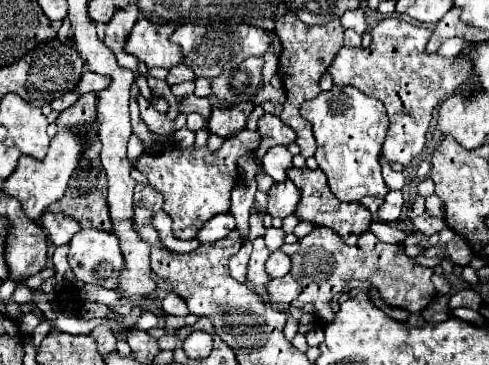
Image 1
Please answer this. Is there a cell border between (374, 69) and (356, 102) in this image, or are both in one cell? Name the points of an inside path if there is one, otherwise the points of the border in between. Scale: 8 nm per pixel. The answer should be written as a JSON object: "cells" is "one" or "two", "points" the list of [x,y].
{"cells":"two","points":[[335,85],[354,86],[363,94],[377,98],[378,101],[382,102],[382,105],[385,105],[389,127],[381,155]]}

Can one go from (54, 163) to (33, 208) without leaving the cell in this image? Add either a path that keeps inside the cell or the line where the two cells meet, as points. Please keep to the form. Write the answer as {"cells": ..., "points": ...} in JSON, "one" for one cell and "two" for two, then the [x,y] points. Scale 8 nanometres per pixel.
{"cells":"one","points":[[35,210]]}

